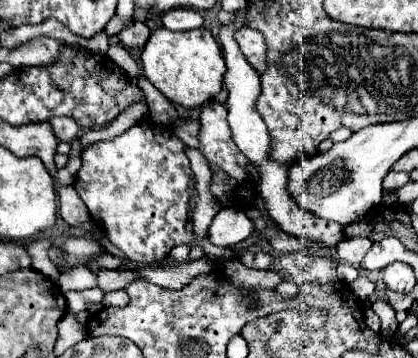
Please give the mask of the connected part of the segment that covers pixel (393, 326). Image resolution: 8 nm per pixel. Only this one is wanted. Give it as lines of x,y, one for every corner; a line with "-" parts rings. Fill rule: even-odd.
377,300
373,302
373,312
381,319
381,334
383,338
393,338
395,331
397,330
397,318
395,318
395,310
383,302
383,300

